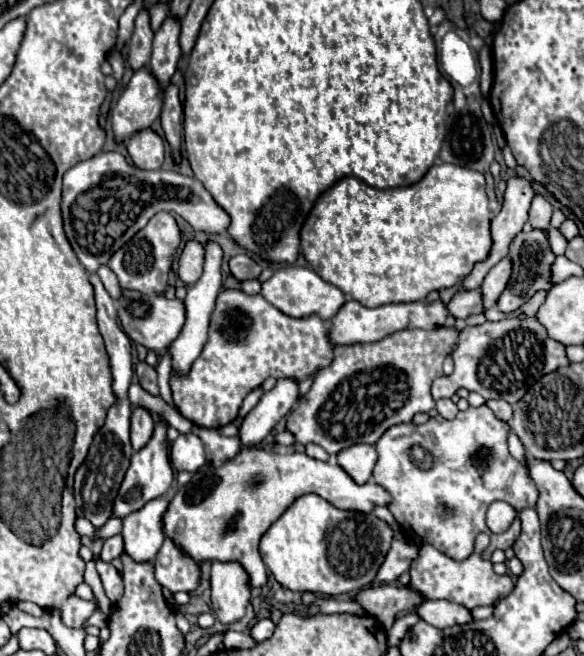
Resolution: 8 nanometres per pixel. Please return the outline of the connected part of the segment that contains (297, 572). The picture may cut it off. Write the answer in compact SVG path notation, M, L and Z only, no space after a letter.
M304 494L266 530L260 556L284 588L338 596L360 590L376 578L390 542L392 528L374 514L338 510L318 494Z

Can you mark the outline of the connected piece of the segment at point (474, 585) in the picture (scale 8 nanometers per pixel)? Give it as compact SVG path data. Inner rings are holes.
M424 544L420 548L418 558L410 566L410 576L412 576L410 586L414 590L418 590L424 598L428 598L428 600L432 600L432 598L450 600L450 602L462 604L466 608L494 606L496 600L506 598L514 588L512 578L508 574L504 574L504 576L496 574L490 560L484 560L478 554L472 554L466 560L452 560L430 544Z

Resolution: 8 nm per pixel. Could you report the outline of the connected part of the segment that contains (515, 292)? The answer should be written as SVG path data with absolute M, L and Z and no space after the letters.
M532 230L532 232L520 232L512 246L510 246L510 258L512 258L512 264L514 264L514 270L512 270L512 278L506 286L506 290L500 294L496 306L500 312L508 314L512 310L518 310L528 298L532 298L538 290L548 290L552 284L550 284L550 266L554 262L554 254L550 252L550 244L548 244L548 238L542 230Z

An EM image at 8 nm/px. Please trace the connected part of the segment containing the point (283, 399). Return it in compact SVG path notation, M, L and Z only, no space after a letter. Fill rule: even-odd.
M290 378L278 380L276 388L266 392L258 402L258 406L252 408L244 418L238 432L242 446L260 444L272 432L278 420L292 410L296 400L298 400L298 384Z

